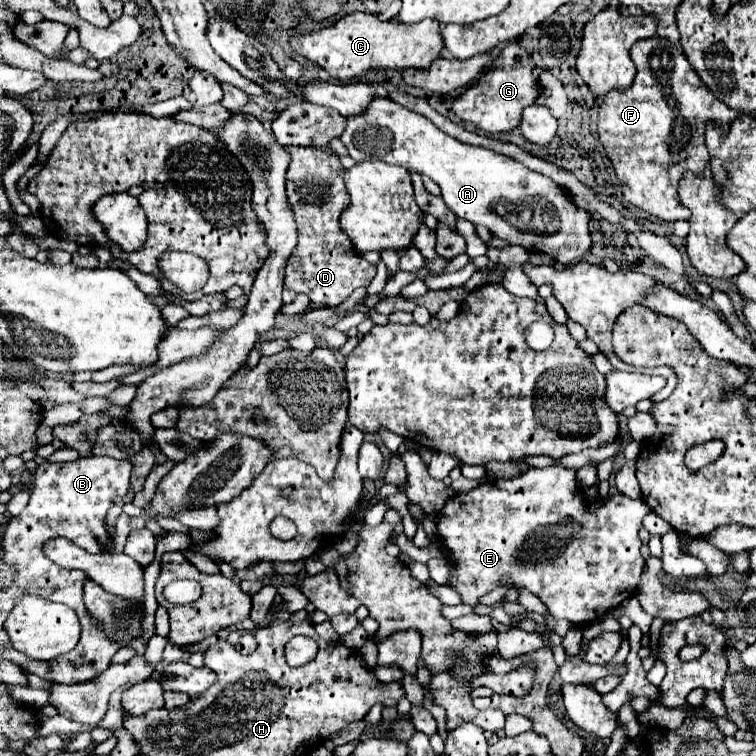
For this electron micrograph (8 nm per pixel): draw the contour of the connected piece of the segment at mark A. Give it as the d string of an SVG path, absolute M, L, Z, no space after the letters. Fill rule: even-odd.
M377 97L365 115L347 119L341 141L355 161L383 161L427 175L441 187L443 201L457 217L473 225L485 225L505 243L519 243L527 251L547 253L559 263L571 263L589 253L589 213L567 199L567 193L555 181L527 169L507 155L461 143L423 115L391 99ZM517 205L519 217L525 219L525 215L529 215L529 225L517 225Z

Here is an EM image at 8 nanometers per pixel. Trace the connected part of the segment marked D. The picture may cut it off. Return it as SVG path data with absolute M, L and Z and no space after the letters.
M285 147L291 155L285 189L287 203L295 215L299 243L285 267L285 287L295 293L309 295L317 307L337 307L357 287L367 287L375 275L375 267L355 255L351 239L341 231L339 217L349 207L349 193L339 177L345 167L339 157L327 149Z

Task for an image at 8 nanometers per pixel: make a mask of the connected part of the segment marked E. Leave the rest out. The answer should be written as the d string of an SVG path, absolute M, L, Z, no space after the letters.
M551 465L543 469L527 469L513 479L489 479L469 493L453 495L437 513L437 533L445 541L447 557L453 565L451 587L461 593L465 605L477 605L487 591L505 583L507 587L517 585L535 593L553 617L567 619L573 625L587 625L619 607L635 593L645 567L639 551L639 527L647 513L649 507L645 507L641 499L629 499L625 495L613 495L603 507L587 513L583 493L575 479L575 469Z

